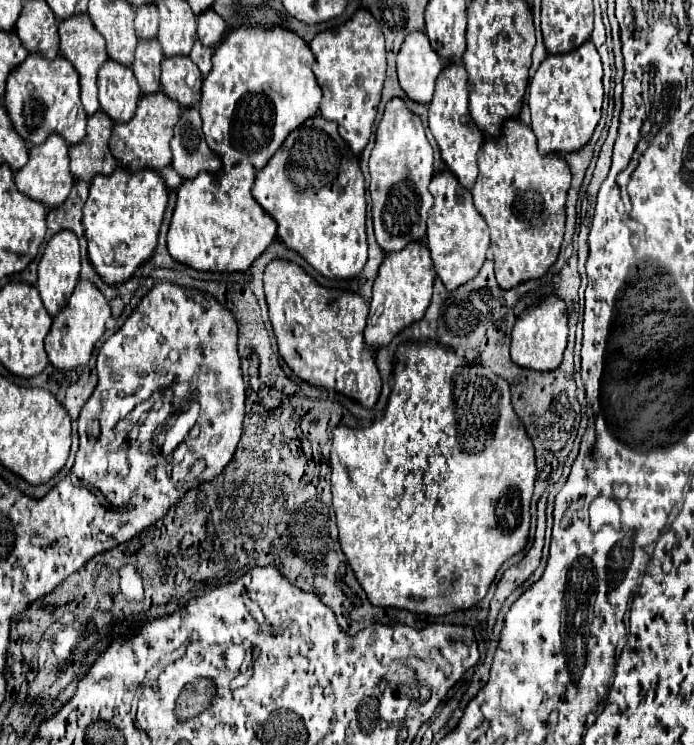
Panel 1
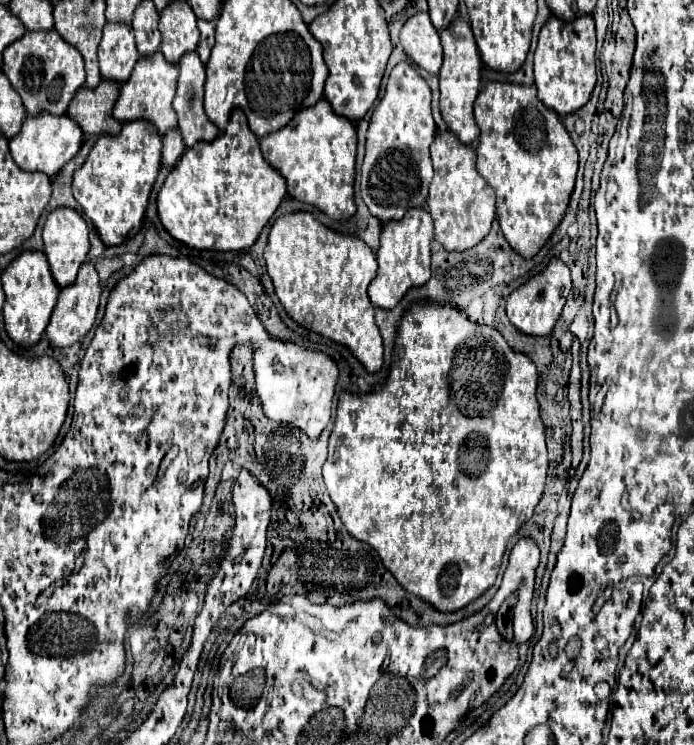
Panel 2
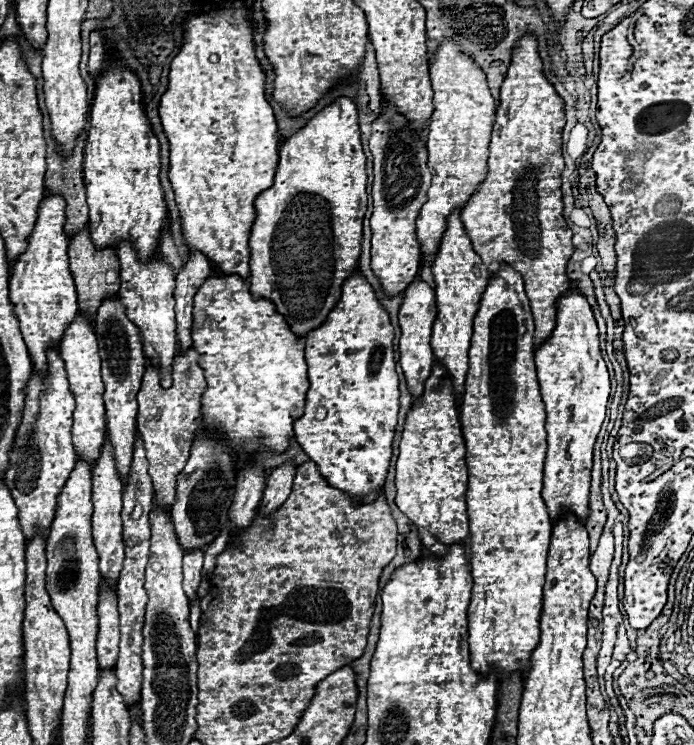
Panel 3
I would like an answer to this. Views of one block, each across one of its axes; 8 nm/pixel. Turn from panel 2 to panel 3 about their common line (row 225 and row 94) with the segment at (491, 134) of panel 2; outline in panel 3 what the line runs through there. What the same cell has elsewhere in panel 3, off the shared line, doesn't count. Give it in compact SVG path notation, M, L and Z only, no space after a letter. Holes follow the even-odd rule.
M522 36L500 88L500 106L496 110L488 172L480 190L476 190L462 208L464 228L474 250L488 266L490 274L498 272L500 262L510 264L522 274L526 294L530 298L538 346L556 324L556 298L570 288L566 264L574 252L572 230L564 220L564 204L560 192L562 128L566 124L564 100L548 82L538 56L534 36Z

